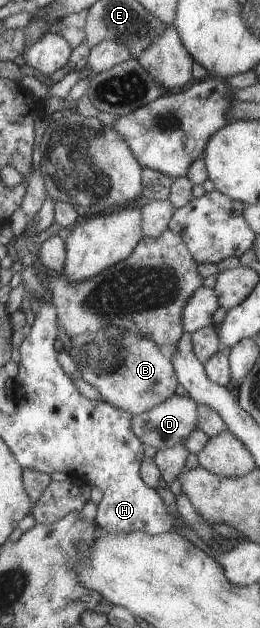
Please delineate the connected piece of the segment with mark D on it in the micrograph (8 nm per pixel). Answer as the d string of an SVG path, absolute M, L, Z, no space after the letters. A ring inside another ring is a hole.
M173 394L156 407L132 415L132 432L156 450L181 445L199 428L197 407L191 397Z

